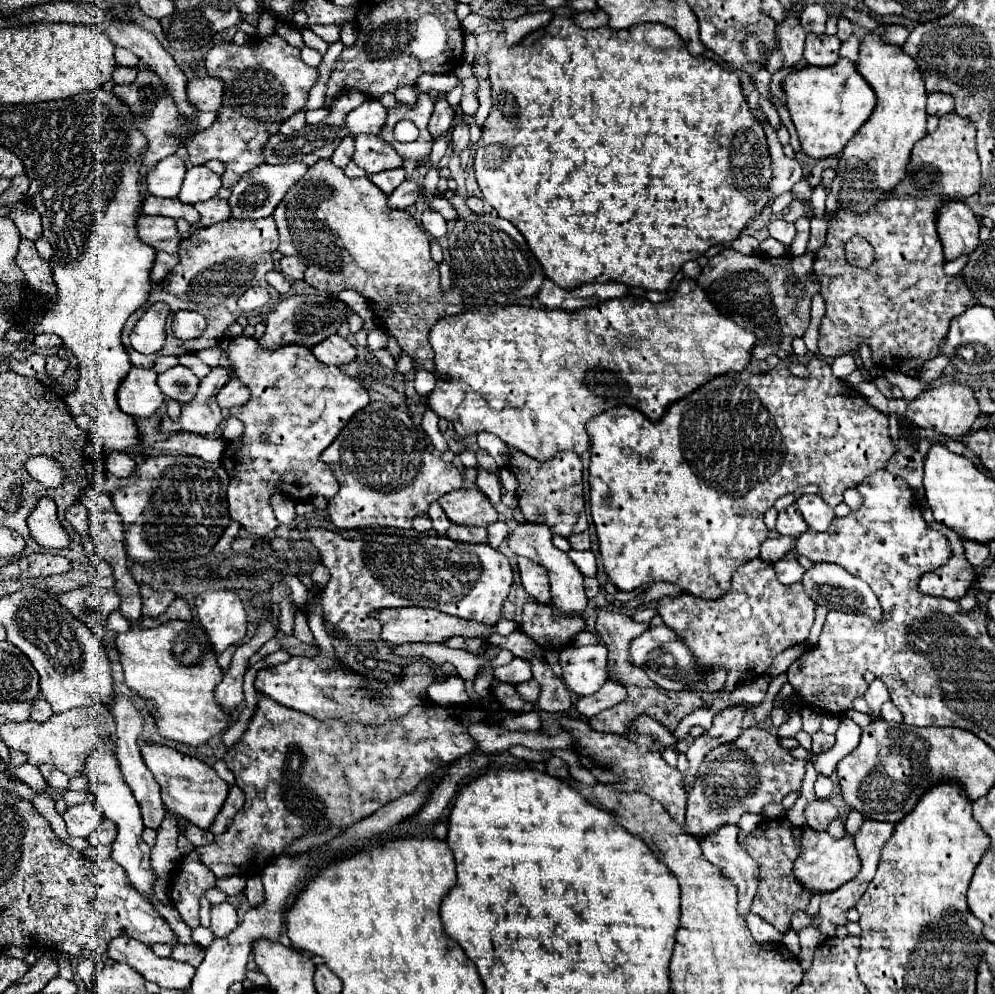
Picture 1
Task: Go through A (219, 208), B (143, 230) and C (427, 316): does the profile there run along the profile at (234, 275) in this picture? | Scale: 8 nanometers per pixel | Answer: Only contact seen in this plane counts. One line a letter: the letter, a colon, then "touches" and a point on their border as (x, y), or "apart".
A: touches (218, 222)
B: touches (178, 245)
C: touches (277, 231)

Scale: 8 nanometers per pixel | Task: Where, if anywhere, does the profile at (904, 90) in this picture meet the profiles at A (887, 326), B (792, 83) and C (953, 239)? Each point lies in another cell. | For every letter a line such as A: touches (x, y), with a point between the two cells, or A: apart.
A: touches (865, 212)
B: touches (872, 111)
C: apart

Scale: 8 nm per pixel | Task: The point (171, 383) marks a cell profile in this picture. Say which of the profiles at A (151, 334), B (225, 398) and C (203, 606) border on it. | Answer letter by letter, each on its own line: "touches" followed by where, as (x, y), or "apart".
A: apart
B: apart
C: apart

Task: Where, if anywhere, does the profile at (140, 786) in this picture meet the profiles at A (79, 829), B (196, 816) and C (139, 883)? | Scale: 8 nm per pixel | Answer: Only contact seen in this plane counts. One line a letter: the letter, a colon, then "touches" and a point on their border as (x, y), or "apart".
A: apart
B: touches (152, 775)
C: touches (128, 786)

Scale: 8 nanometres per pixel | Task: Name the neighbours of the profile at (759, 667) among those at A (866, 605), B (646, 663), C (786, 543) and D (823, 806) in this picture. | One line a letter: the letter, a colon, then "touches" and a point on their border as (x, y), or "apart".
A: touches (807, 594)
B: touches (696, 663)
C: touches (766, 561)
D: apart

